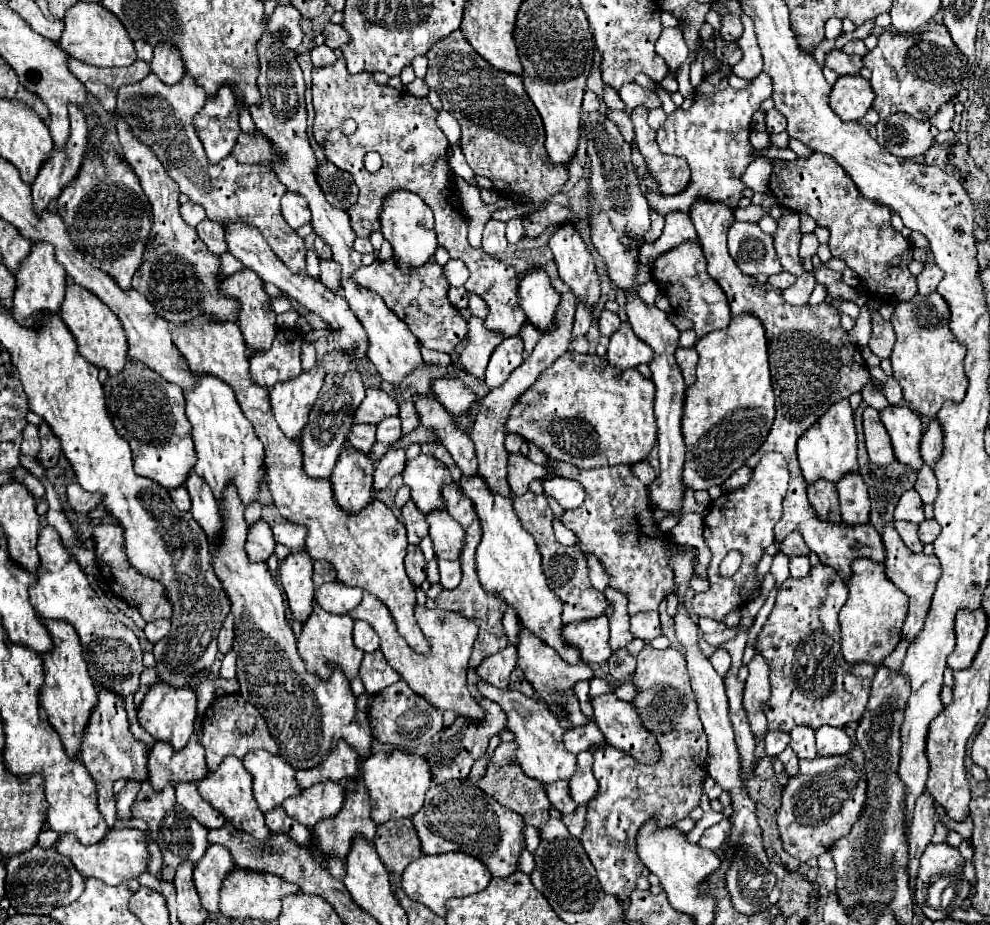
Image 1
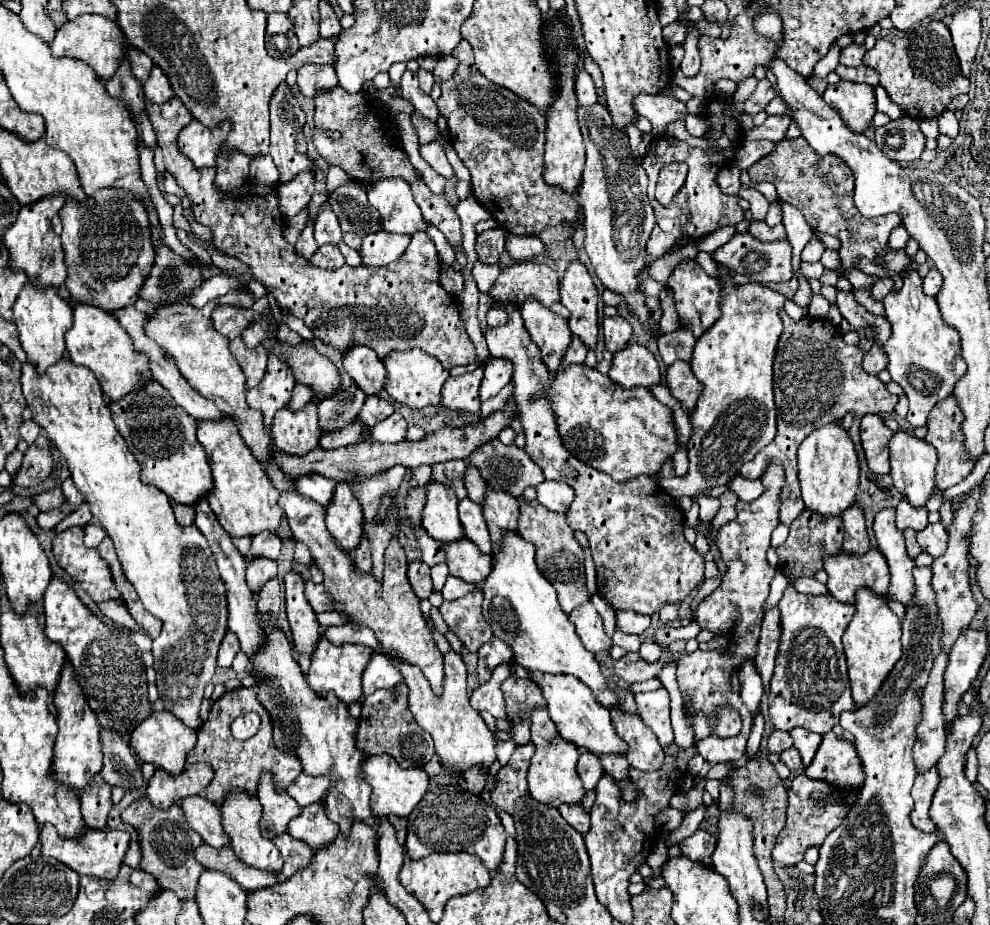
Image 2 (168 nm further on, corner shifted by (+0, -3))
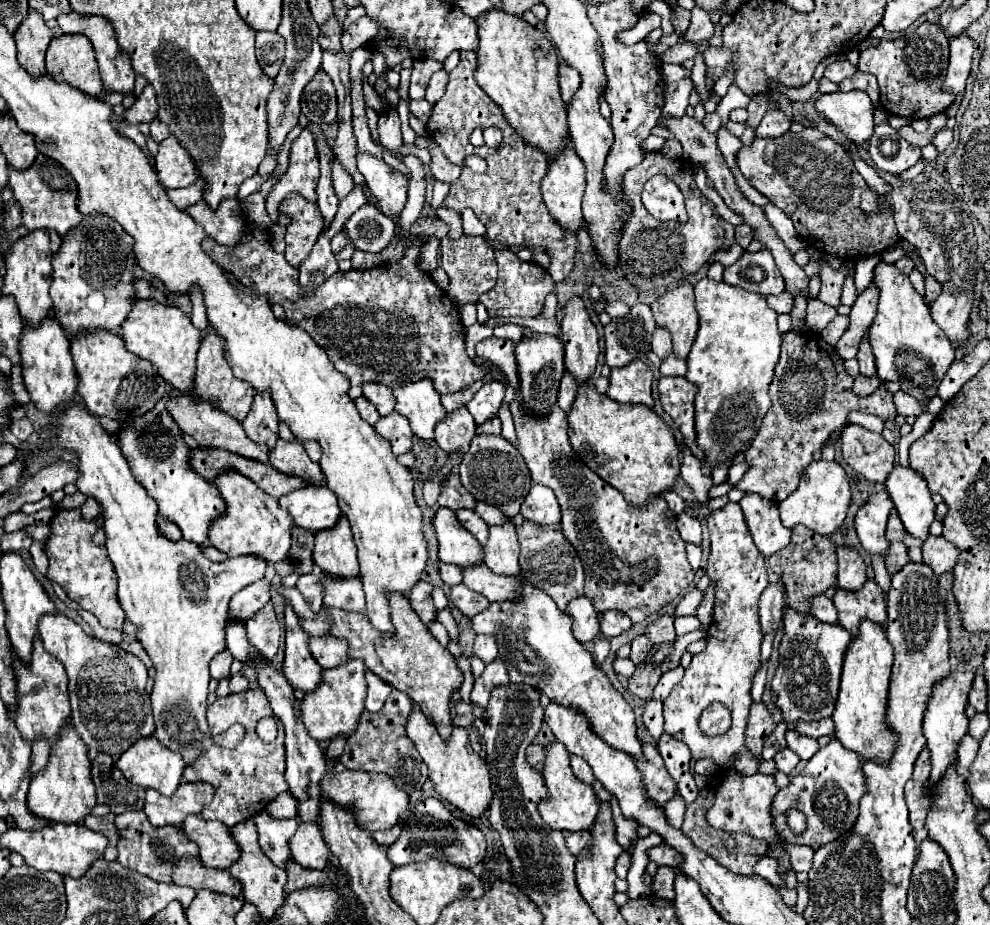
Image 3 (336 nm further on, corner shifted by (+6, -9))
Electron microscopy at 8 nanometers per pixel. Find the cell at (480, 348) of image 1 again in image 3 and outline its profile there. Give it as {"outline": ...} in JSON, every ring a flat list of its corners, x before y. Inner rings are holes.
{"outline":[[464,408,456,410,456,416,446,416,442,424,436,426,436,444,450,456,454,452,466,454,470,448,470,440,476,434,476,424,472,414]]}

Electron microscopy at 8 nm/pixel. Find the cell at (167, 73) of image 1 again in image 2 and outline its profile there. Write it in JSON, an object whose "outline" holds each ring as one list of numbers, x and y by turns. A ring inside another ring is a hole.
{"outline":[[156,64,152,66,152,72,150,72,150,78,144,82,144,96,150,100,150,102,156,102,156,104,162,104,166,102,170,96,174,96,174,90,168,82,168,76,162,72,162,68,158,68]]}

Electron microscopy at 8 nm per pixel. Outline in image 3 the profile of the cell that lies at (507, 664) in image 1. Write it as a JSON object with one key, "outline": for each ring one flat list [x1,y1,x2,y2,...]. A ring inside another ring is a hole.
{"outline":[[478,634,476,640,474,640,474,654,484,660,486,664,492,662,496,656,498,656,498,646,496,646,496,638,492,634,488,636,482,636]]}

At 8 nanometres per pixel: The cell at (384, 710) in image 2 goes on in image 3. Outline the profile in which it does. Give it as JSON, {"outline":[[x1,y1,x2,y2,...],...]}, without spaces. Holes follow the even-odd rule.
{"outline":[[392,690,380,712,366,710,364,716,360,716,356,732,346,740,340,764,344,764,344,768,348,770,384,772,394,780,394,784,400,790,408,794,412,794,414,790,422,790,424,782,428,780,428,770,424,768,424,762,420,760,420,754,416,752,412,740,408,740,406,736,406,722,410,714,412,714,412,700,408,700,404,692]]}

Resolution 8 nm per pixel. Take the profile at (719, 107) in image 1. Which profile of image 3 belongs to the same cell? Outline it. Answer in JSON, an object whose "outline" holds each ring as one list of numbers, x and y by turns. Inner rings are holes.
{"outline":[[650,152,642,164,632,168,624,176,624,194,628,196,634,212,628,224,624,226,620,246,618,246,618,260,620,260,620,270,624,278,634,286,638,292,646,290,658,290,658,288,670,288,676,282,684,280,684,276,696,274,704,264,710,262,712,254,718,250,728,250,734,244,734,226,728,222,722,222,714,210,706,204,704,194,696,188,692,180,694,168,688,162,678,162,678,160,668,160,660,152],[654,174,664,174,680,190,684,192,686,198,686,208,688,208,688,220,682,222,680,226,674,226,674,222,660,222,652,218,646,208,640,202,640,188,654,176],[642,228,650,228,658,236,640,236]]}

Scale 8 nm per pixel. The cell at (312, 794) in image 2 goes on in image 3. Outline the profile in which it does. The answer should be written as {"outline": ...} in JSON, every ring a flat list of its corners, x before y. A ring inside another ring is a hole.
{"outline":[[288,792,276,796,276,800,272,800,272,804,268,804,266,812,272,818,296,818,296,804,292,804,292,796,288,796]]}

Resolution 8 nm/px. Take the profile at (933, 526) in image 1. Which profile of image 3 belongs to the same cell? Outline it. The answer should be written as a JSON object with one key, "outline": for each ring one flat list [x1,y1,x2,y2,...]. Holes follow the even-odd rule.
{"outline":[[930,536,924,546,924,562,932,566,934,574,940,576,942,572,950,572,958,562,958,548,950,542,946,542,942,536]]}

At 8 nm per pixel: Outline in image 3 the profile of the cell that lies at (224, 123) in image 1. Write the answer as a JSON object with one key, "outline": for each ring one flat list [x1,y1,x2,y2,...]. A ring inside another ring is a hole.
{"outline":[[170,136,158,144,154,168,166,188,186,188,196,182,196,168,192,168,188,152,184,152]]}

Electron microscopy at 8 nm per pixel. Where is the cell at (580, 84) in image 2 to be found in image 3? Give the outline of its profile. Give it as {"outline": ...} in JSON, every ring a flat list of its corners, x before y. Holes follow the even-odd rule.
{"outline":[[560,62,560,90,562,90,562,98,564,102,572,100,572,96,576,94,576,88,580,86,580,74,574,68,568,68,564,62]]}

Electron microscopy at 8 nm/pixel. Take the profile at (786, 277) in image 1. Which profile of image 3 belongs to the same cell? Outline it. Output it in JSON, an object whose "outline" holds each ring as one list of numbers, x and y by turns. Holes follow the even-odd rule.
{"outline":[[782,292,780,296,768,296,766,300,768,300,768,306,772,310,776,310,778,314,788,314,792,310,792,306,794,306,792,296,788,296,786,292]]}

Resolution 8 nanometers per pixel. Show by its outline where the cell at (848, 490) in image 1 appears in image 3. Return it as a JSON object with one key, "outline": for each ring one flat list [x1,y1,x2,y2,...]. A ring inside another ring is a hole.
{"outline":[[838,548,838,584,836,588,856,592,866,582,866,566,854,548]]}

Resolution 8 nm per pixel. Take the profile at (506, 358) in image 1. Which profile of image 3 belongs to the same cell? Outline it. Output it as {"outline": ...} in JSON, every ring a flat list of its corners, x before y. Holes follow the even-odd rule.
{"outline":[[494,380,494,382,484,384,474,394,474,398,466,404,466,408,474,416,474,422,480,426,480,424,484,424,486,420,490,420,498,414,498,408,500,408,502,400,504,400,504,386]]}

